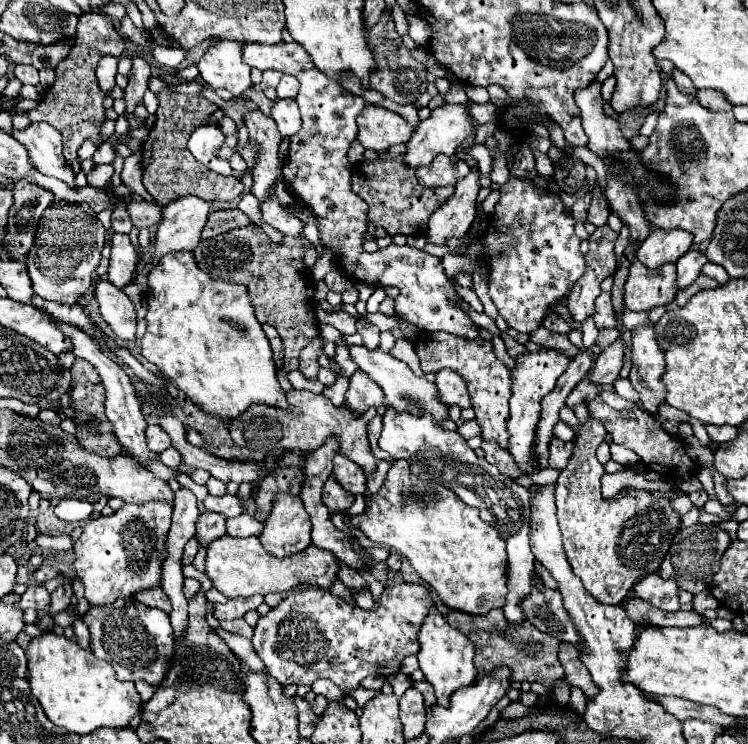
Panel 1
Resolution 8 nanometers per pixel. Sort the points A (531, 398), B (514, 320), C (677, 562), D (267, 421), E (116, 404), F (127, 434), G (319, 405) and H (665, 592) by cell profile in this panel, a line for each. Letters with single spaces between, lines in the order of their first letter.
A
B
C
D G
E F
H

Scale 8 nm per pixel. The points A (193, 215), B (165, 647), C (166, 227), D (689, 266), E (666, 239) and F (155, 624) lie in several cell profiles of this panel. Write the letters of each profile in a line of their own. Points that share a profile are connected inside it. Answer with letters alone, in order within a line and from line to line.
A C
B F
D
E

